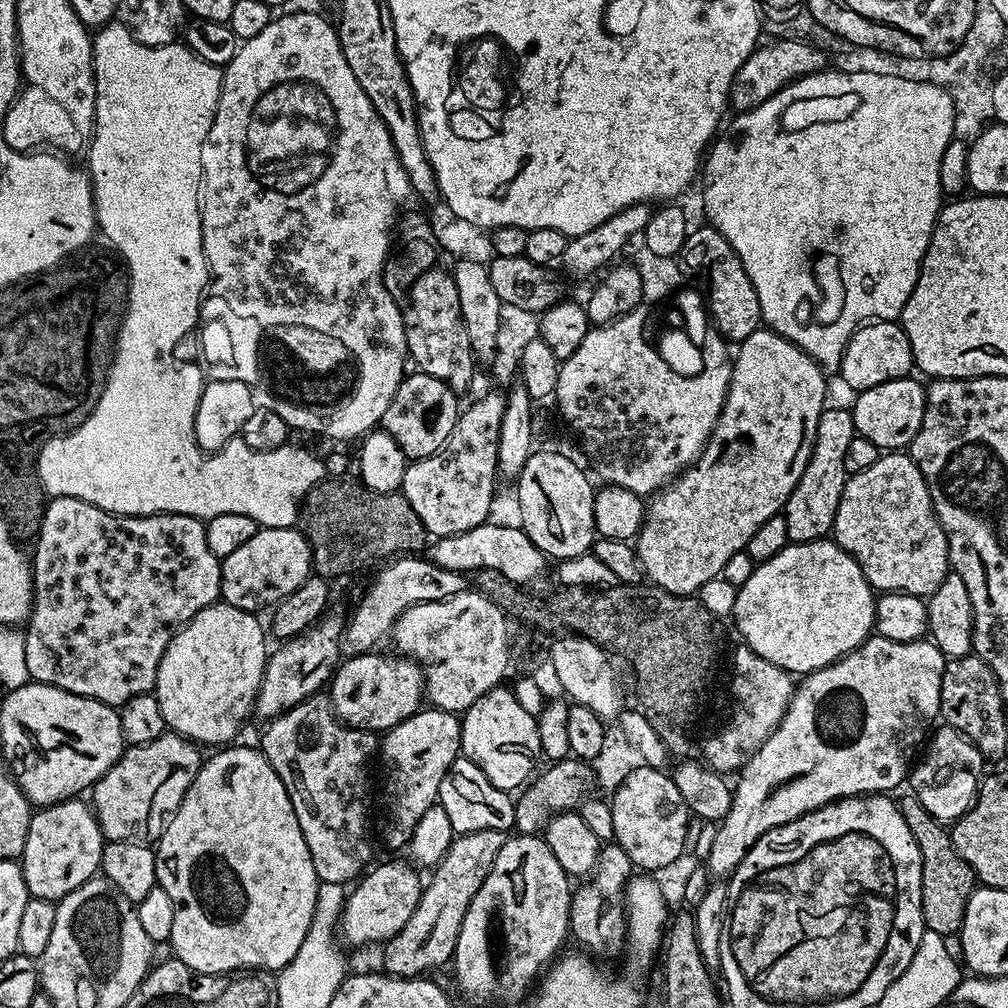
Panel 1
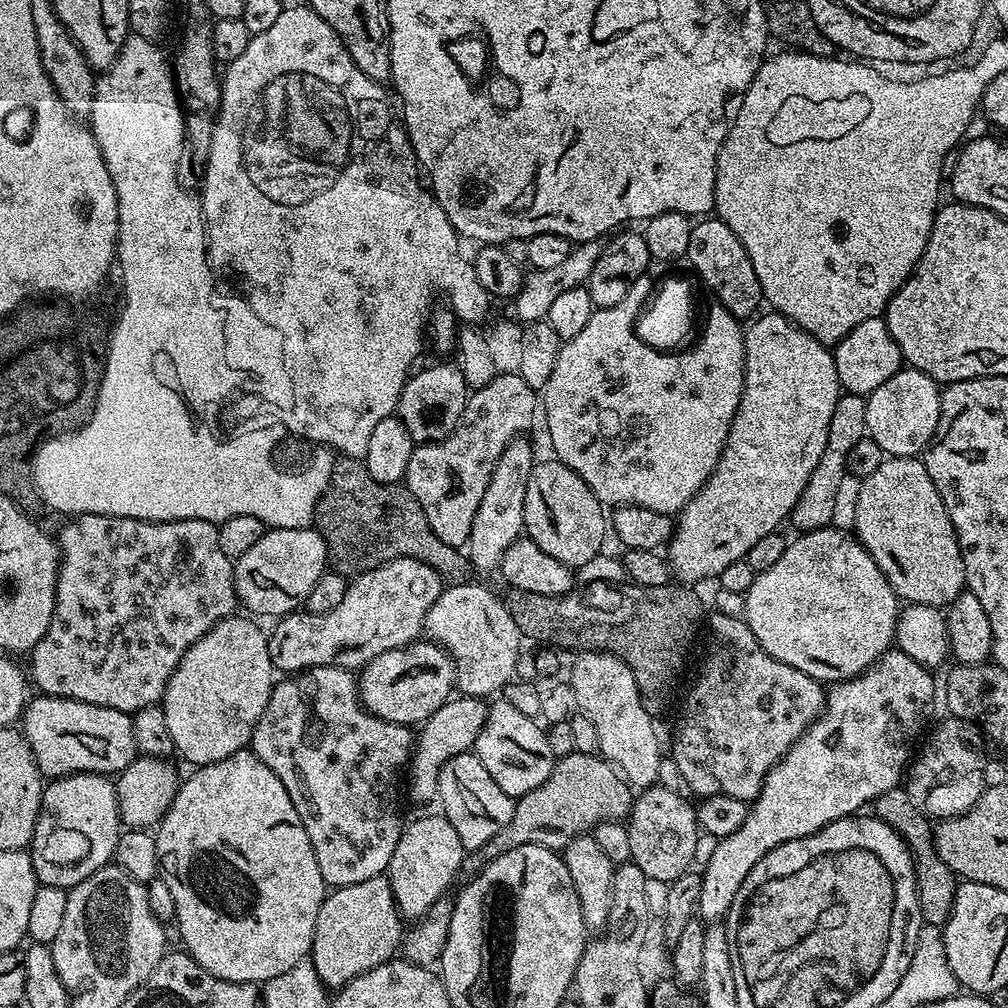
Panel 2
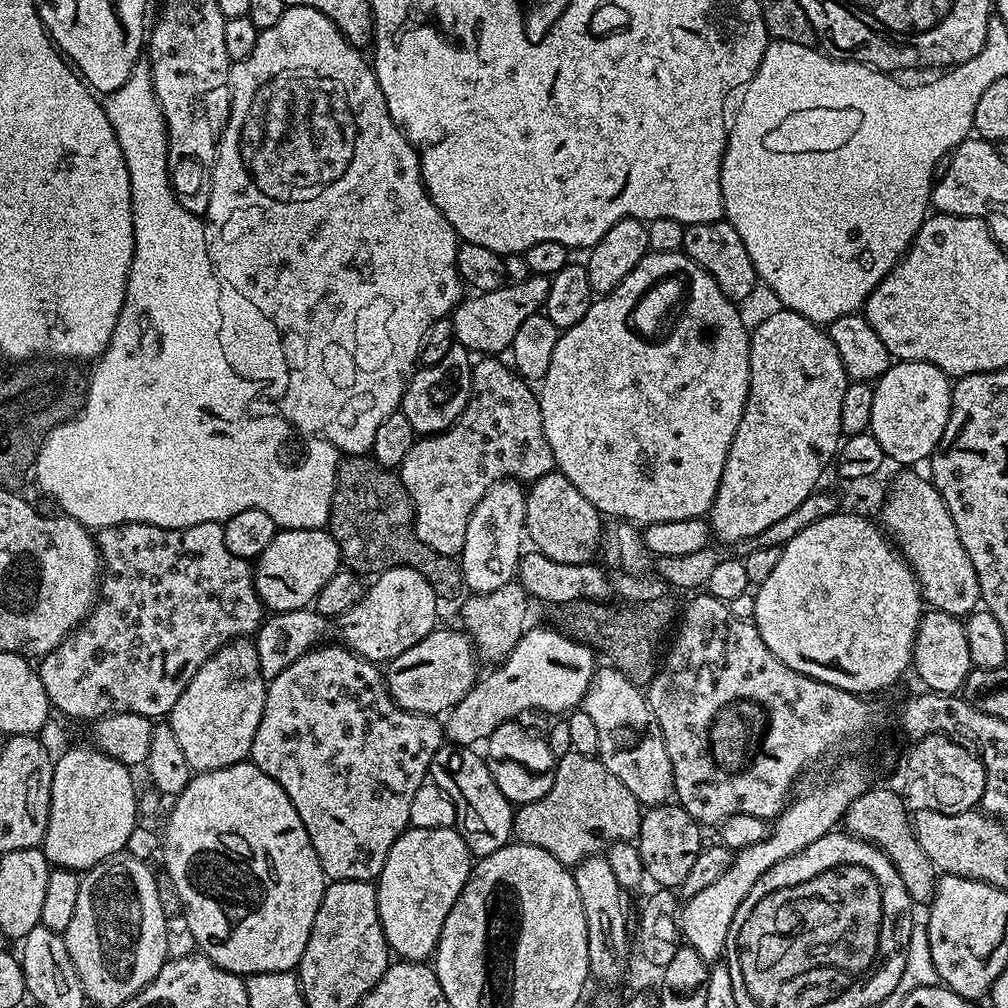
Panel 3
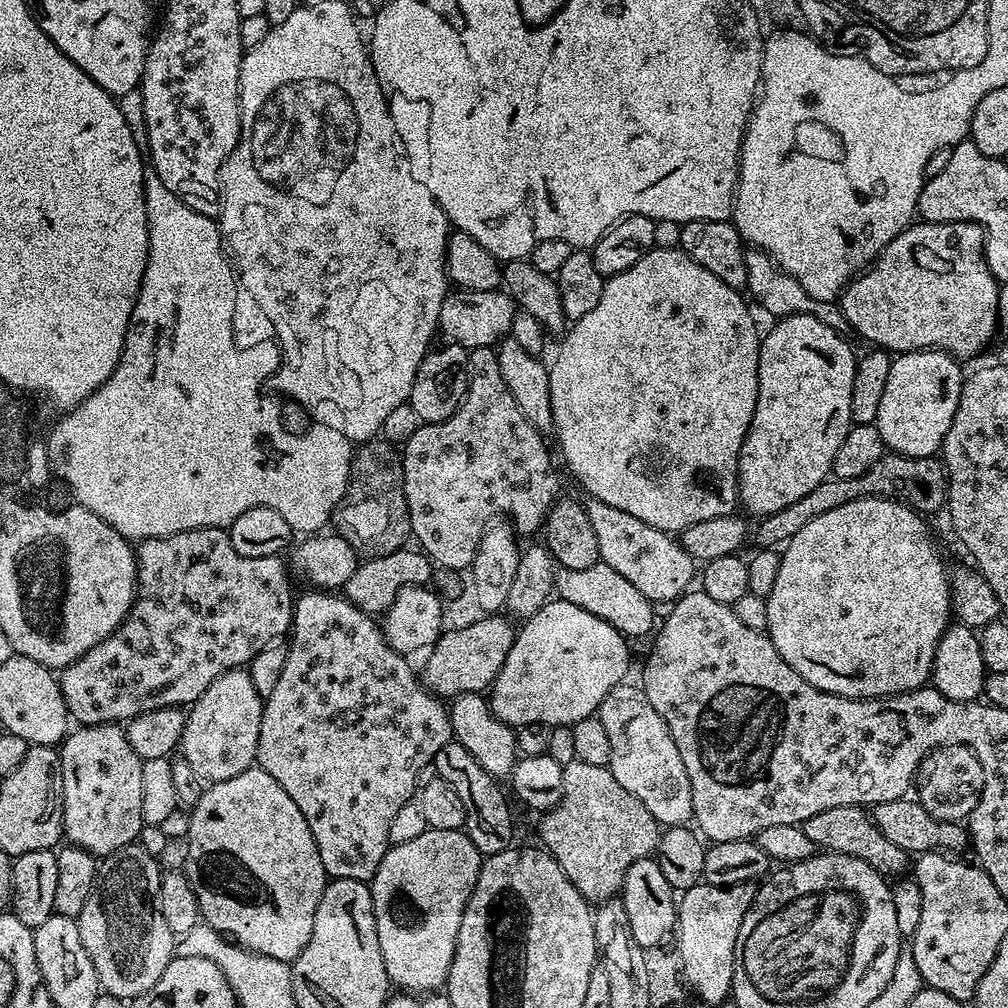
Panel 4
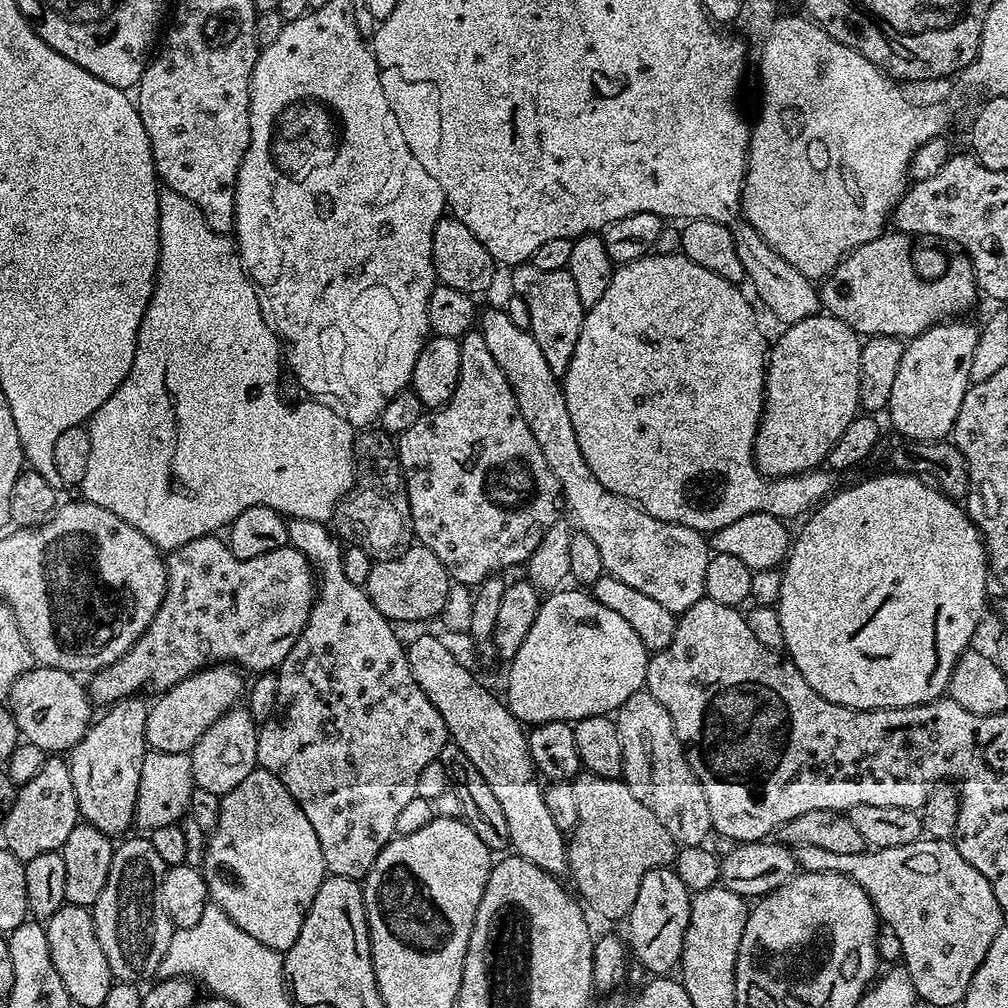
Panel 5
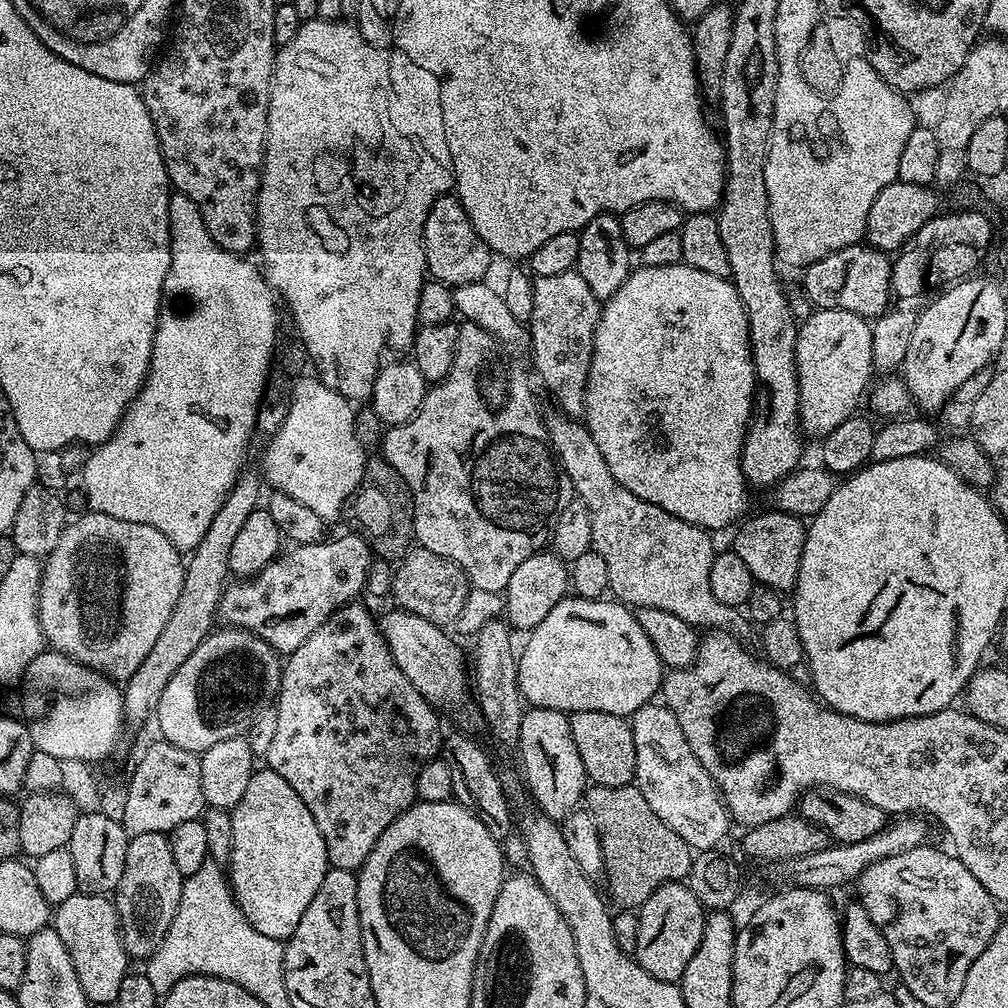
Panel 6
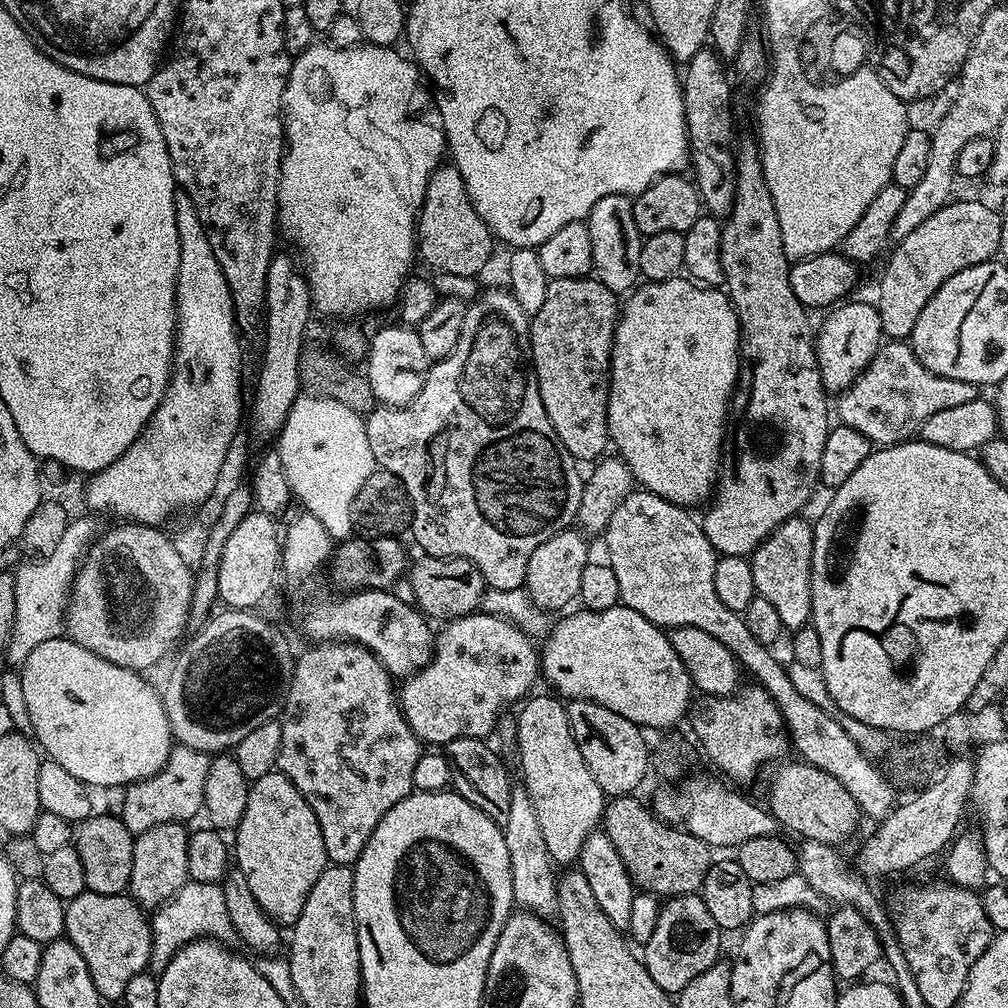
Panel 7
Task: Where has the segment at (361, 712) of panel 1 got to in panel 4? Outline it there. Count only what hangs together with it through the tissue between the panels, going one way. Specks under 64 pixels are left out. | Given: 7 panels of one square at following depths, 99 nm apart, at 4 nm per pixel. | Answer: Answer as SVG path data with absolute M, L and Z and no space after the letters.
M488 614L480 619L484 620L476 620L465 628L454 629L453 632L445 631L427 653L429 656L424 664L422 683L437 697L455 698L467 692L484 694L498 678L502 662L506 662L506 654L510 654L510 646L514 646L518 628L504 614Z

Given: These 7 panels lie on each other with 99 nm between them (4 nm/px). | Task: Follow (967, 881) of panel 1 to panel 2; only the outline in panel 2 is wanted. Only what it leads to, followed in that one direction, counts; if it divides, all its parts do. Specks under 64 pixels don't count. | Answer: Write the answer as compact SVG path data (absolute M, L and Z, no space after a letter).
M904 786L886 790L874 801L874 815L882 822L892 825L892 829L900 835L912 853L912 865L916 871L916 893L920 907L920 919L926 924L944 925L952 912L958 878L938 858L938 850L934 846L934 824L910 798Z

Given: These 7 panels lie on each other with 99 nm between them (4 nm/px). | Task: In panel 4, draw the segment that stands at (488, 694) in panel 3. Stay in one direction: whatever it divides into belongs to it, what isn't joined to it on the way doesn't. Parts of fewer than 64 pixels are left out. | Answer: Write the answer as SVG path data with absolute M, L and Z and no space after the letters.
M549 599L519 625L514 646L510 646L510 654L506 654L506 662L502 662L502 670L490 689L492 713L514 730L528 728L531 724L571 726L582 718L597 715L606 694L610 694L614 686L625 683L628 644L617 628L590 614L590 610L582 610L582 606L574 606L574 602Z

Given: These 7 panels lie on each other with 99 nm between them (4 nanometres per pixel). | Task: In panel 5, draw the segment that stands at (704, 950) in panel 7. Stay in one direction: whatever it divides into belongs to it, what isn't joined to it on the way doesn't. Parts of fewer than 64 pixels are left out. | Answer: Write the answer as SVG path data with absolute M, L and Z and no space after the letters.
M671 867L655 868L642 878L634 906L626 917L626 940L635 963L637 960L646 971L652 972L648 974L668 974L679 965L692 898L693 893Z

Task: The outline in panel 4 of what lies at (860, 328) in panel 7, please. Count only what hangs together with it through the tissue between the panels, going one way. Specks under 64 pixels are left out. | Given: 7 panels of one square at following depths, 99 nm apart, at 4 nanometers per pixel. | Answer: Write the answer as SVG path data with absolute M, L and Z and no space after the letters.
M806 313L796 316L785 316L775 321L776 325L767 333L763 333L760 341L760 353L758 354L758 402L754 406L754 418L750 422L750 430L742 442L742 450L738 458L738 500L745 513L753 512L756 518L763 518L774 514L778 510L786 510L786 506L798 502L805 494L810 494L818 482L827 480L834 462L834 454L838 454L838 446L846 438L848 431L852 429L852 415L850 414L850 390L854 390L854 370L856 369L857 353L852 353L852 348L843 340L844 336L839 331L832 329L827 324L820 322L818 318Z

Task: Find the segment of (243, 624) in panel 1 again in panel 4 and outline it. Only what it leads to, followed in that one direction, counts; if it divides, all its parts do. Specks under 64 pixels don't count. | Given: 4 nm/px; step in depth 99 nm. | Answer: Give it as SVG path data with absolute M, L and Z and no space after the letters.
M244 668L222 673L187 709L179 755L194 769L194 774L208 784L217 784L234 774L242 774L256 764L258 730L262 726L265 697L254 690L250 674Z

